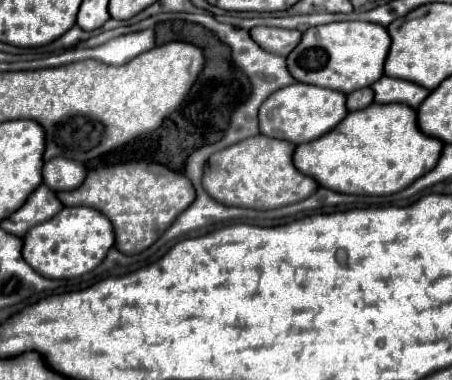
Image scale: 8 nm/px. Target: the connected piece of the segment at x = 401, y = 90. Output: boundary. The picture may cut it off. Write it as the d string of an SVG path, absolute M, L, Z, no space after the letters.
M383 75L379 81L375 81L371 85L373 93L375 93L375 103L407 103L407 107L417 109L423 99L429 95L427 89L405 81L405 79L395 79L395 77L387 77Z

